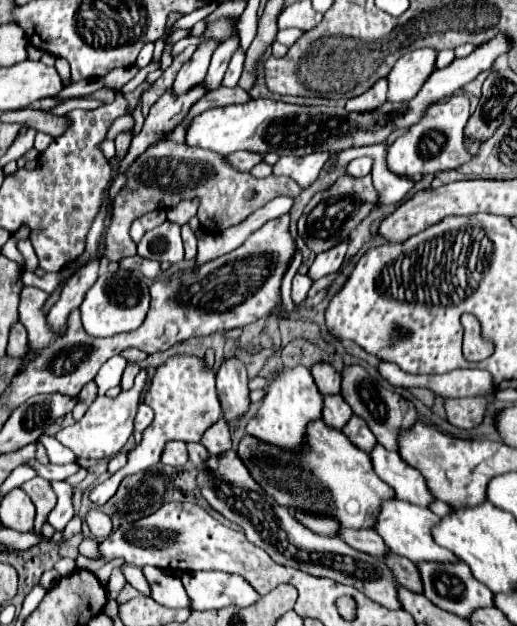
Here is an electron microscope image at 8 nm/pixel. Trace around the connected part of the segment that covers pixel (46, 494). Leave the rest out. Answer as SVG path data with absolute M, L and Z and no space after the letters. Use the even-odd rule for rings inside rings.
M36 476L30 481L22 485L22 489L28 493L28 497L32 499L34 507L36 507L36 523L34 523L34 531L40 533L42 525L48 517L48 513L54 509L56 499L54 499L54 491L50 487L50 481Z

